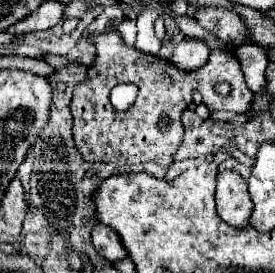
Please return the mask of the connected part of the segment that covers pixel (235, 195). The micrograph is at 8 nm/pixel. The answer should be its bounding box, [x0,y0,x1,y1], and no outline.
[215,169,253,227]

